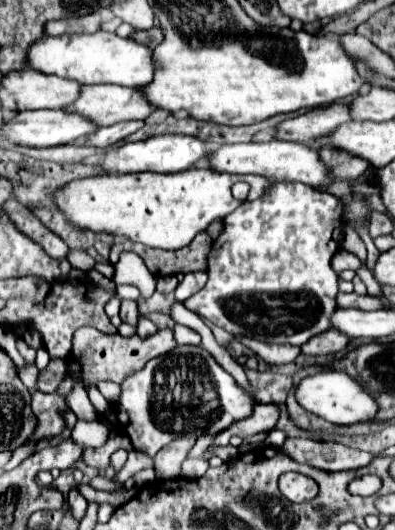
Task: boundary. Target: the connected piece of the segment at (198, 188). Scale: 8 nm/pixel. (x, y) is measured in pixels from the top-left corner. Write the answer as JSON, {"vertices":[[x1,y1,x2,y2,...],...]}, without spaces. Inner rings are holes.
{"vertices":[[195,167,189,171,181,171,175,175,167,175,167,173,129,173,129,175,113,175,113,173,105,173,105,175,95,175,95,177,87,177,87,179,77,179,67,183,67,187,63,187,59,193,55,193,57,197,57,205,63,211,63,215,67,217,67,221,71,225,77,225,81,229,91,229,91,231,105,231,105,233,113,233,113,235,123,235,131,241,143,243,147,247,157,247,157,249,183,249,187,247,187,243,193,241,193,237,201,231,205,231,215,219,225,219,231,211,235,211,241,201,237,201,231,195,231,185,237,181,245,181,249,183,251,191,249,191,249,201,259,199,273,183,265,177,259,175,231,175,231,173,217,173,209,167]]}

